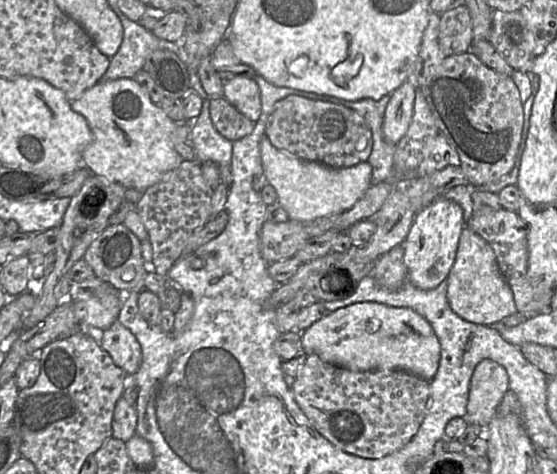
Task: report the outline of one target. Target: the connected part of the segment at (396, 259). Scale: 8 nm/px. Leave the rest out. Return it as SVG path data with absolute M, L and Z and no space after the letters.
M402 243L390 249L375 262L371 275L383 288L397 290L408 281L403 254Z

